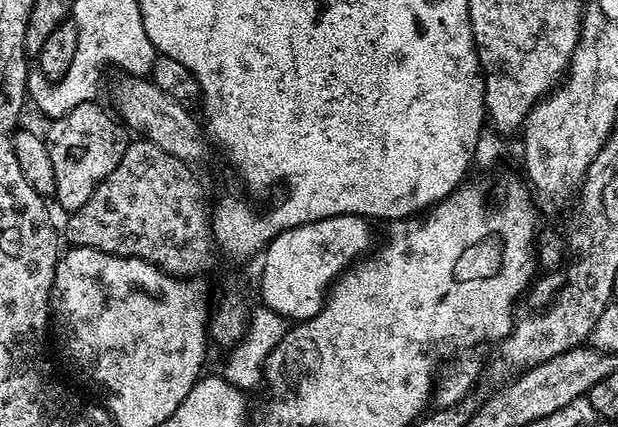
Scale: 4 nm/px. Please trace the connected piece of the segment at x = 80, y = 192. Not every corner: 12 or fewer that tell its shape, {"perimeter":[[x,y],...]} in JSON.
{"perimeter":[[90,100],[46,133],[54,201],[82,208],[114,172],[121,123]]}

